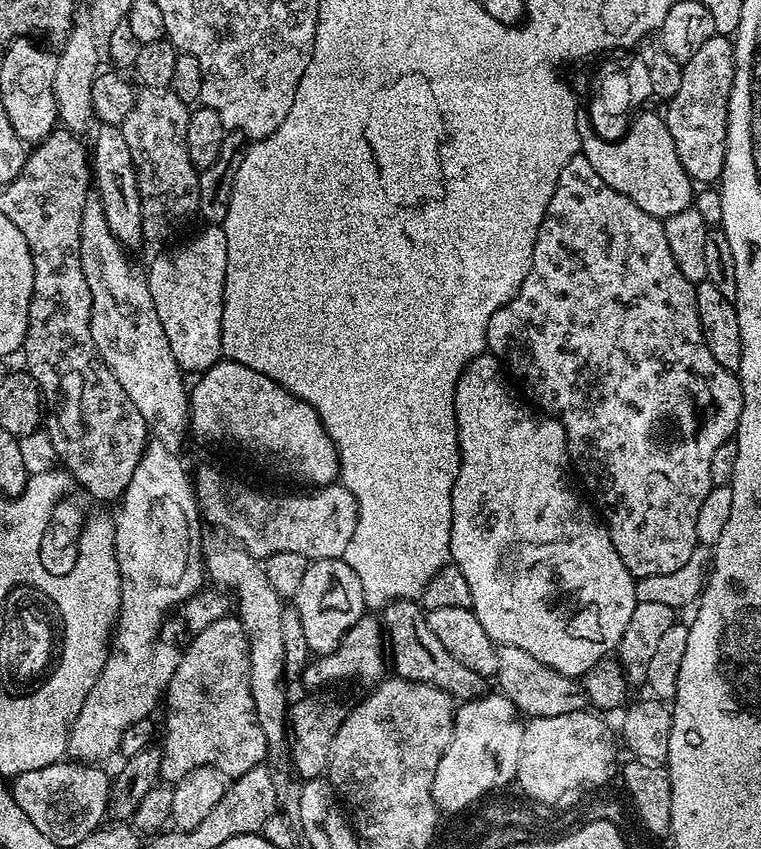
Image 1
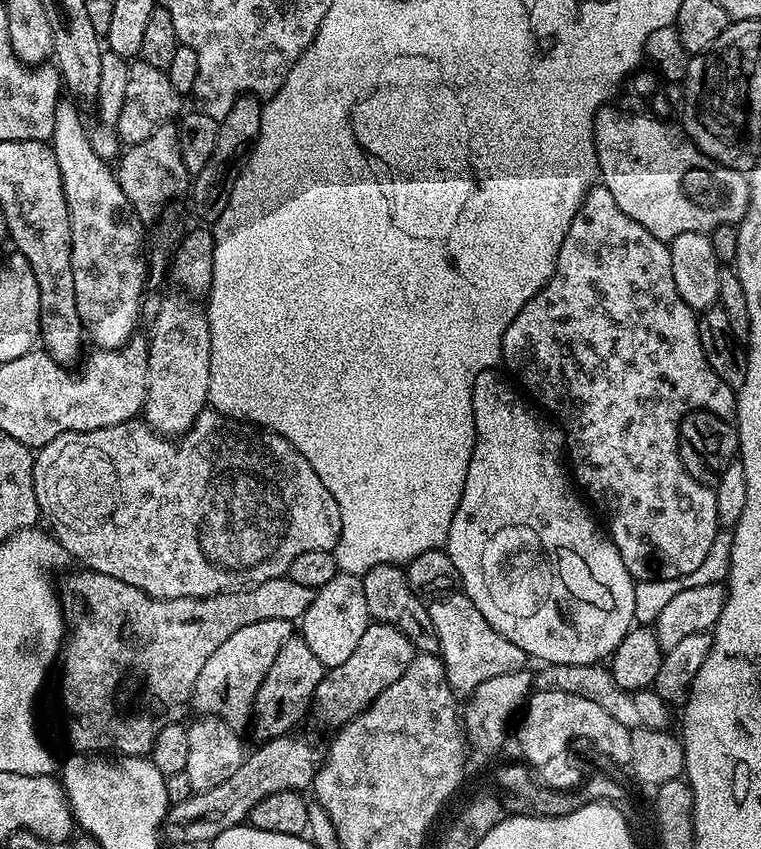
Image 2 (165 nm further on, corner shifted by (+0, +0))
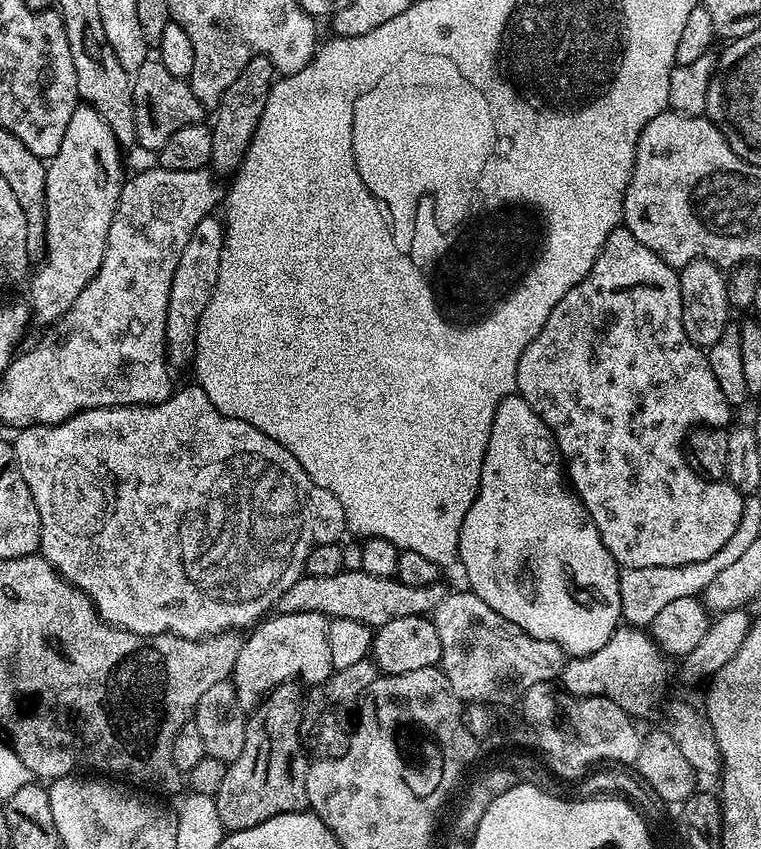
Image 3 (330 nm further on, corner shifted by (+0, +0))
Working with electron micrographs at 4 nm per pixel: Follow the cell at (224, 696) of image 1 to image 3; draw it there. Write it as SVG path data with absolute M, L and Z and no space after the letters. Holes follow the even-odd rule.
M280 612L261 619L247 633L230 677L238 702L245 710L257 708L280 684L300 681L308 686L324 683L334 669L328 641L329 621L319 612Z

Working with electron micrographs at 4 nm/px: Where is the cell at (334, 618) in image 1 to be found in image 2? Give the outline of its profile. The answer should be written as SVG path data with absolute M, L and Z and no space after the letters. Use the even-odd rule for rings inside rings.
M337 571L336 576L326 582L326 586L315 589L310 610L306 610L306 614L298 621L298 632L303 636L306 646L310 646L310 651L318 657L318 662L329 669L346 662L346 658L354 654L369 623L363 579L351 576L348 572Z

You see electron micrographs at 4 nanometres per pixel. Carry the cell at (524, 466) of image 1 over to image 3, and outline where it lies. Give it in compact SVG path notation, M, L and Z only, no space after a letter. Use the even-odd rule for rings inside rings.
M513 394L502 402L498 402L498 410L494 410L494 422L490 426L490 442L486 446L486 458L482 462L480 489L470 510L466 510L466 518L462 518L458 546L460 547L458 560L461 565L464 563L464 572L468 575L467 587L470 591L478 598L482 598L482 602L486 602L486 606L490 606L490 610L502 614L502 618L506 618L506 622L514 622L514 626L518 626L523 632L534 638L554 642L569 657L594 654L606 642L610 642L611 635L621 627L622 595L619 593L619 580L622 569L610 554L610 550L606 550L606 546L602 542L602 534L598 534L598 526L594 526L586 506L570 487L570 481L566 475L566 465L561 457L560 448L552 436L552 431L519 394Z

